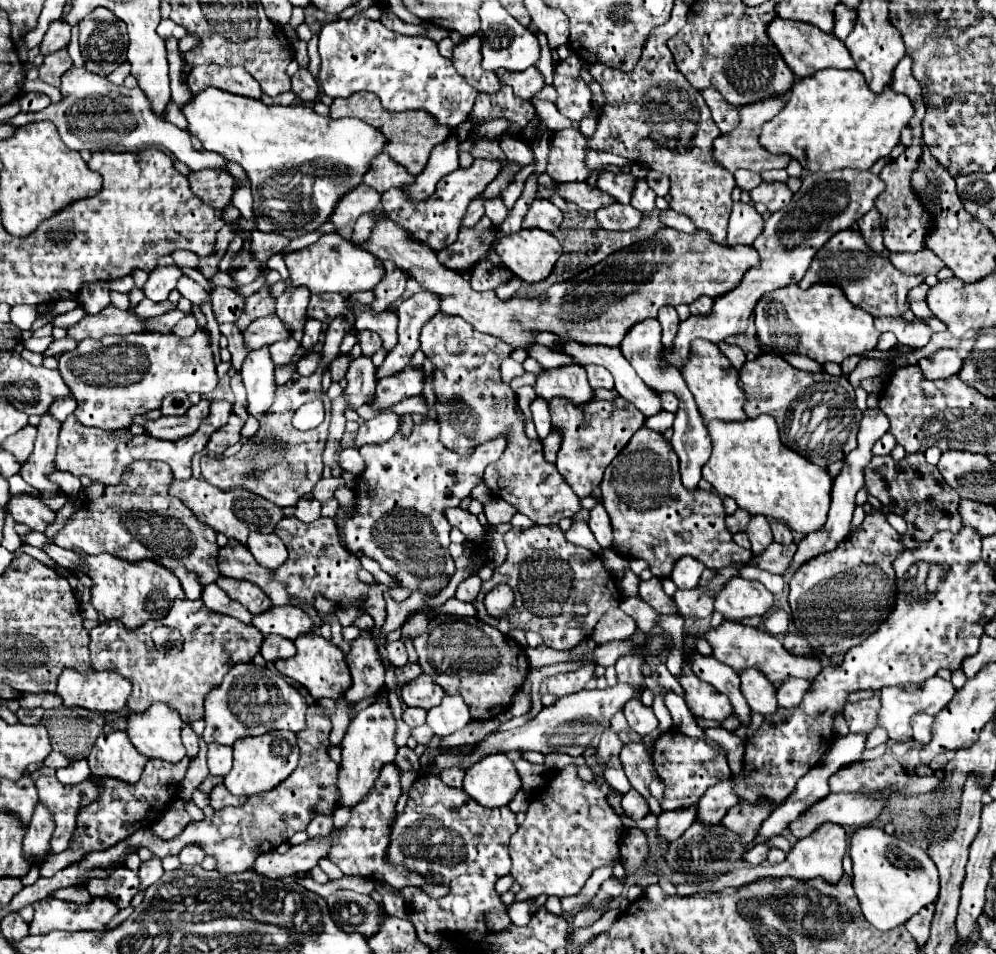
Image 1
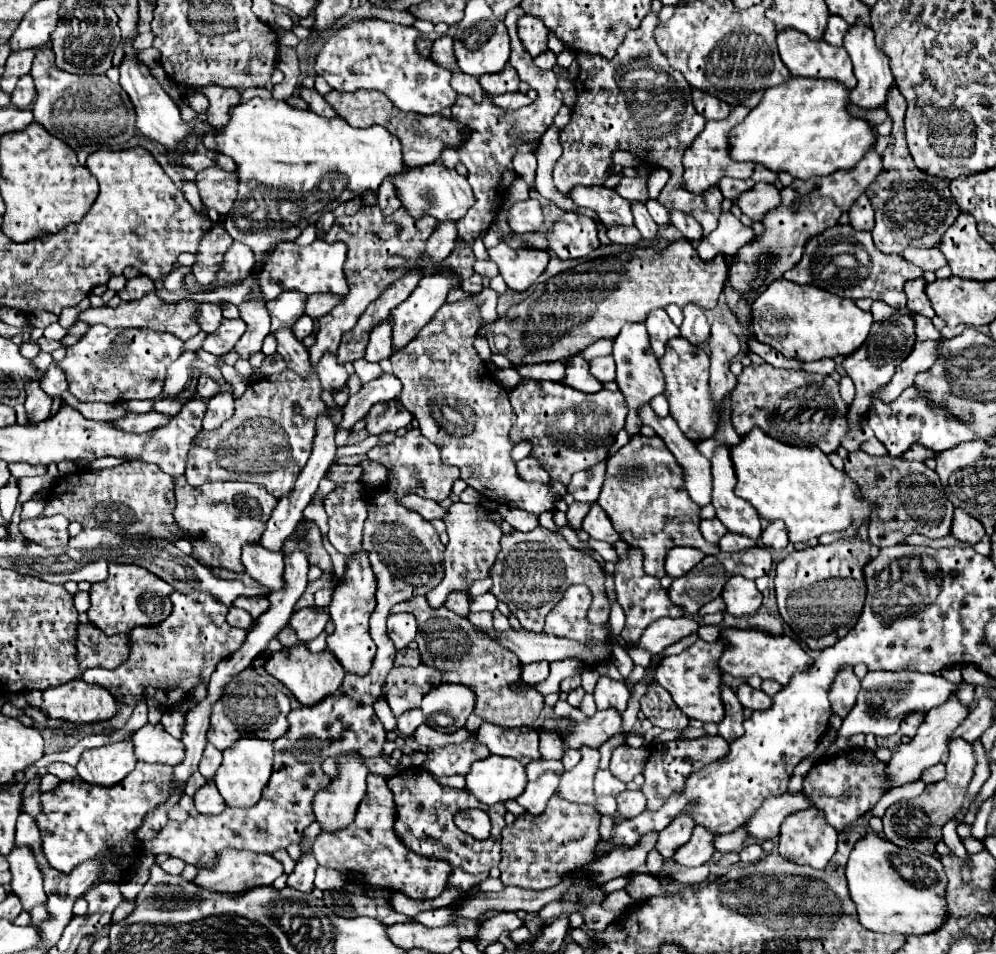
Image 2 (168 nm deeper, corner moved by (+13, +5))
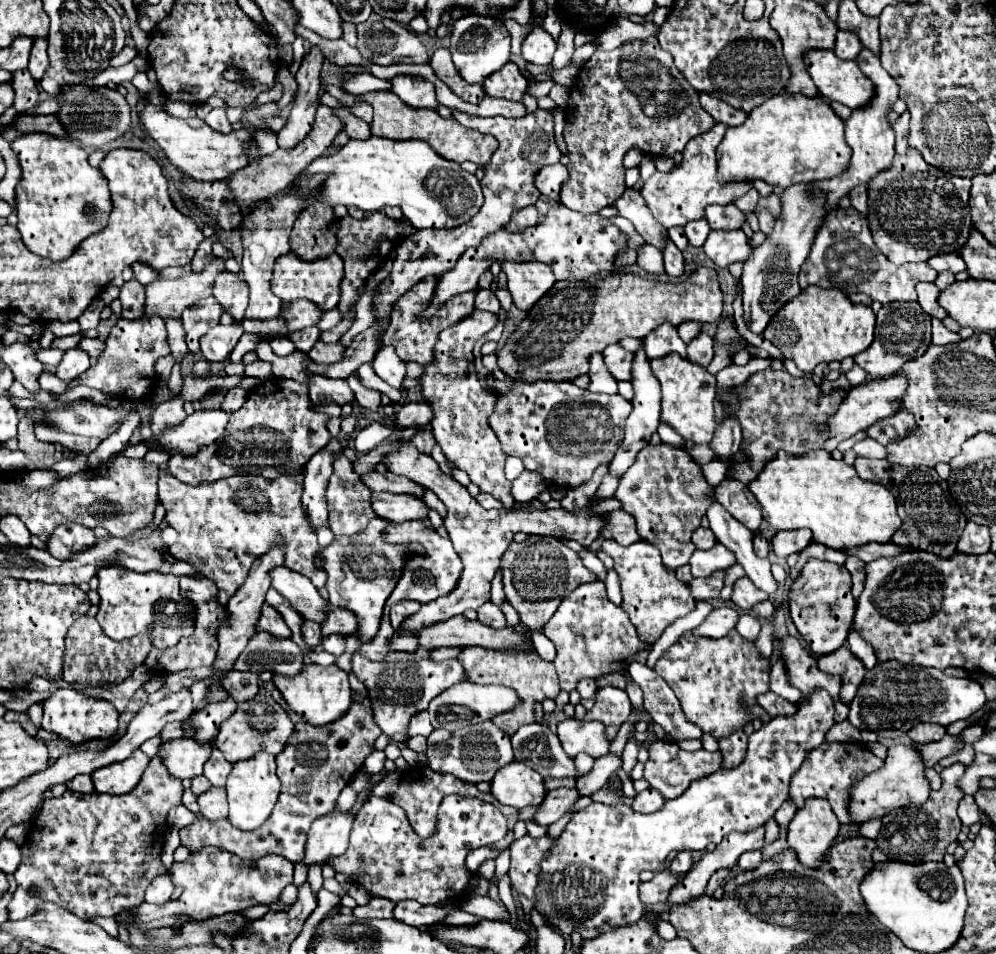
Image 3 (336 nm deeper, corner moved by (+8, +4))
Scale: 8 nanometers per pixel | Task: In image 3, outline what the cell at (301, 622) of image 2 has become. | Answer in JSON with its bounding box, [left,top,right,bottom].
[320,607,358,635]

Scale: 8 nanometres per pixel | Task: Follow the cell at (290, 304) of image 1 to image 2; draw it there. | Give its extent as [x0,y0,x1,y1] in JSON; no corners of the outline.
[273,328,309,376]

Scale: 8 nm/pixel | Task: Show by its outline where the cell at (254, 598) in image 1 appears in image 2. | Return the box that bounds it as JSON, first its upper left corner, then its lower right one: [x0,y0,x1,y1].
[233,596,269,618]

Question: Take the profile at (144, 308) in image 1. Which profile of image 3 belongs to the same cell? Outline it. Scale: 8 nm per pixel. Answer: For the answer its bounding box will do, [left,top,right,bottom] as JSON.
[272,253,344,311]

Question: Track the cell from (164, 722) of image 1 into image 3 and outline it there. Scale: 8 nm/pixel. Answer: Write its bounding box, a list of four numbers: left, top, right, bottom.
[158,739,212,779]

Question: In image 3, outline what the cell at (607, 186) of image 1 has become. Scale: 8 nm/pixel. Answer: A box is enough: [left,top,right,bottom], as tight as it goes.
[640,123,750,229]

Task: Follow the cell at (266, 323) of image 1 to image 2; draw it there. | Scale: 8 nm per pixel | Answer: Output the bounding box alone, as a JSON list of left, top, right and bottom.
[203,318,247,356]

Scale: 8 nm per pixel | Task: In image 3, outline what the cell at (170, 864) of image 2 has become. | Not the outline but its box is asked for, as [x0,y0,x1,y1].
[146,873,174,905]

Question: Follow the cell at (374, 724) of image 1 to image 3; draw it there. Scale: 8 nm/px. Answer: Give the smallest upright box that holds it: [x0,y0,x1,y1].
[302,809,354,865]

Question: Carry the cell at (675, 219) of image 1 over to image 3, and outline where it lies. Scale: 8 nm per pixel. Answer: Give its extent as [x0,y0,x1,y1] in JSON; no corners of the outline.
[684,219,710,247]

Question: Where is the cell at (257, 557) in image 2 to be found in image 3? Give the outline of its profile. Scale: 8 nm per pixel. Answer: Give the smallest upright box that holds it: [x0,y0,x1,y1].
[270,565,328,623]

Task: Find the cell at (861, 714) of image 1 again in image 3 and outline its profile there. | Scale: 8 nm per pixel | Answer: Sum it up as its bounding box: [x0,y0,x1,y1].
[818,647,864,703]

